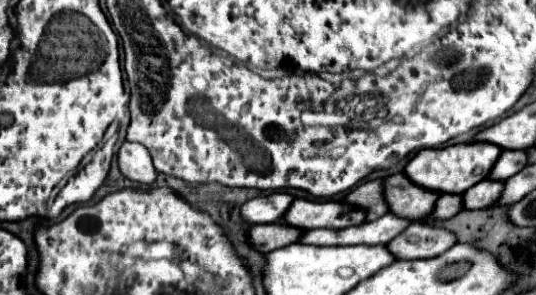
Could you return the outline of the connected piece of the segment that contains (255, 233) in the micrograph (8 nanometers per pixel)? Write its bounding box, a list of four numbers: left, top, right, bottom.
[248,223,304,253]

